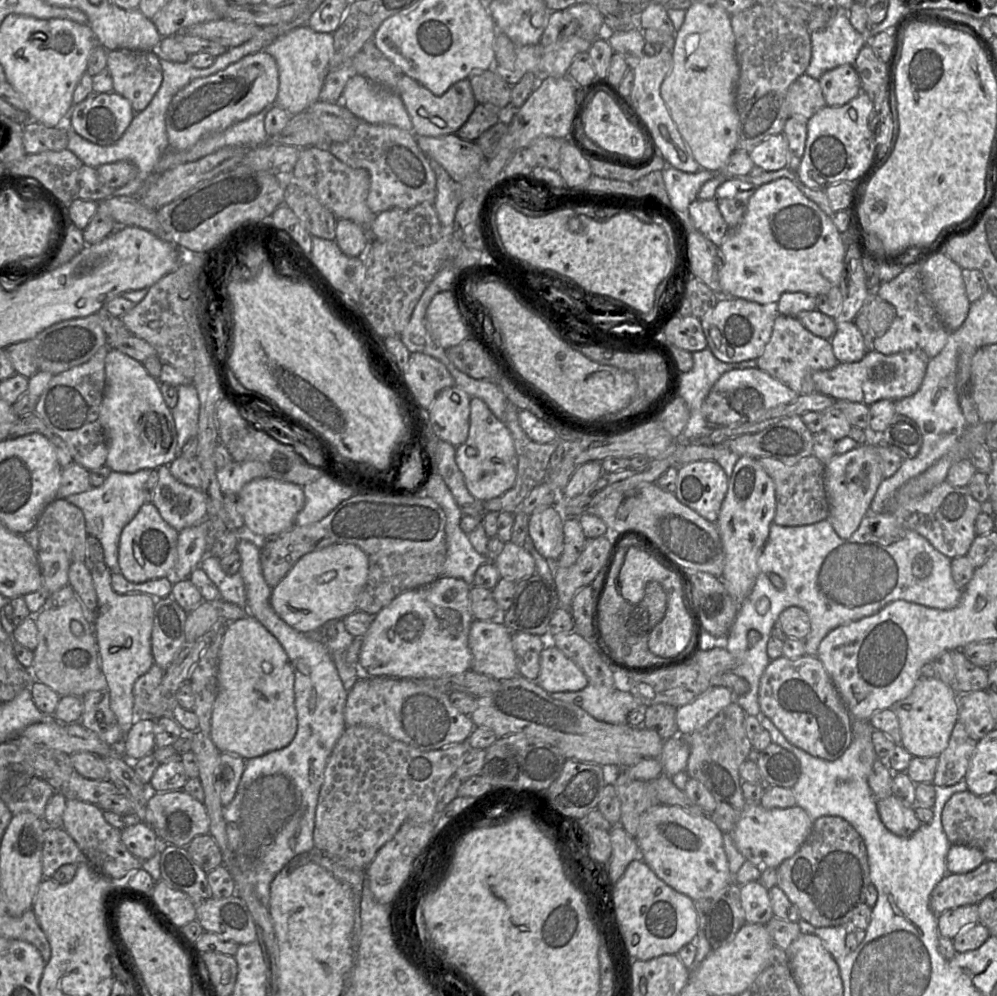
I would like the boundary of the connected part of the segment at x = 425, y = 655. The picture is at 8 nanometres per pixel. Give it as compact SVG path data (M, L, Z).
M440 577L425 586L401 593L373 617L363 636L358 667L362 673L377 677L401 679L442 678L456 675L471 668L469 631L475 620L471 610L471 586L459 578Z

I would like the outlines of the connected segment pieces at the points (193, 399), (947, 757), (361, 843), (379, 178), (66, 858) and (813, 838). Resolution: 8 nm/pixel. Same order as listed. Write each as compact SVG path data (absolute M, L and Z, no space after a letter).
M190 383L180 385L177 389L178 402L171 410L177 432L176 457L186 442L196 436L200 412L200 401L195 387Z
M958 720L947 747L938 755L938 763L932 784L934 787L948 787L965 780L977 741L966 732Z
M345 727L324 771L315 815L315 847L348 868L366 868L405 821L433 820L440 794L469 748L462 742L422 751L373 727Z
M359 121L353 135L345 142L331 143L329 152L351 168L368 171L370 187L366 203L374 214L392 208L406 211L422 203L434 206L436 177L427 156L418 147L413 132Z
M46 826L43 833L42 872L51 878L64 864L87 861L74 839L62 827Z
M837 816L814 820L805 842L776 869L777 886L797 907L801 919L814 927L848 923L856 908L865 903L866 890L871 884L863 839L850 823Z

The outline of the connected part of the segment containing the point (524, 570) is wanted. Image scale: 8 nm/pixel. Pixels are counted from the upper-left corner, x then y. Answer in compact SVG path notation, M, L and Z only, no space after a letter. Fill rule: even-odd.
M507 542L500 555L494 560L501 578L518 582L535 574L535 561L532 555L521 546Z

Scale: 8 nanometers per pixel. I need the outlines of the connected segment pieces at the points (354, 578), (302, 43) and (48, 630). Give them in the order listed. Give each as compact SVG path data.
M352 544L332 545L301 557L272 589L271 605L279 617L301 633L320 630L330 620L343 619L358 610L358 595L369 572L367 555Z
M302 25L279 36L262 50L275 59L278 67L279 90L274 105L292 116L307 111L319 101L334 53L333 44L333 33L315 32L308 25Z
M77 597L64 606L42 608L37 614L31 615L35 615L38 632L38 644L33 651L33 662L30 667L36 681L50 687L60 697L82 697L89 691L108 688L101 670L93 624Z

